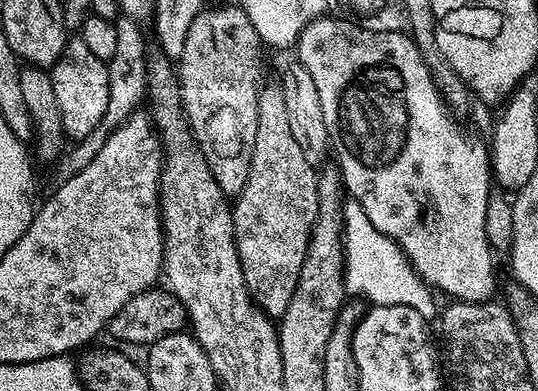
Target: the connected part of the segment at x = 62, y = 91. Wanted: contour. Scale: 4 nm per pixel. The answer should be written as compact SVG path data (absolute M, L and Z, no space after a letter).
M78 37L69 38L64 46L64 54L57 63L53 63L50 74L54 81L54 94L58 100L58 113L62 113L62 129L69 140L77 141L89 136L94 127L98 125L106 113L106 105L110 100L110 77L108 76L108 64L103 59L94 57L90 48Z

